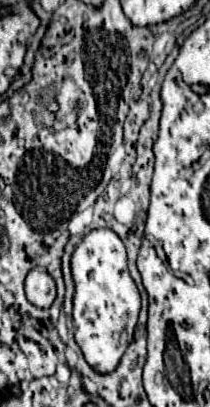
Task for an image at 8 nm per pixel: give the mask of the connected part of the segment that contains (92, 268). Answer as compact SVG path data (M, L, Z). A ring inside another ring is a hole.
M95 229L87 233L71 257L71 271L75 279L75 341L83 351L85 361L97 373L111 373L129 345L121 335L125 333L131 337L139 317L139 289L129 275L123 241L111 229Z

